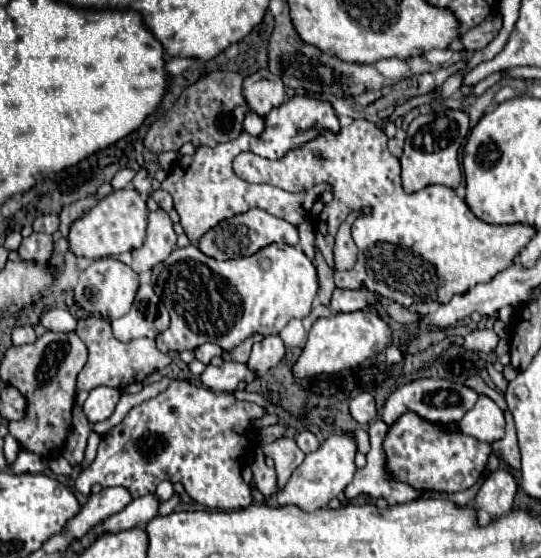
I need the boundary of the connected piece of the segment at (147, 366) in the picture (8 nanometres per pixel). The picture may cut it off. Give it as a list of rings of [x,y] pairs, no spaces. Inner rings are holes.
[[[103,317],[79,319],[75,331],[85,341],[85,345],[89,349],[87,365],[81,369],[81,373],[77,377],[77,389],[91,391],[99,385],[125,389],[133,381],[143,381],[153,371],[165,371],[167,365],[171,363],[171,357],[161,353],[155,347],[155,341],[151,341],[151,339],[137,339],[137,341],[129,341],[129,343],[119,341],[111,331],[111,323]]]

